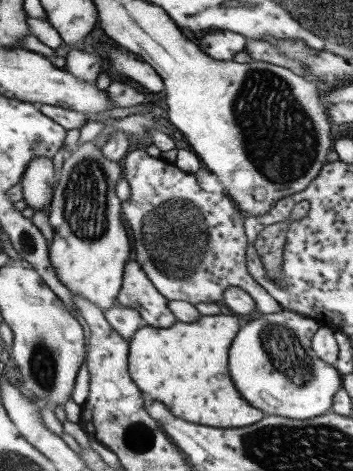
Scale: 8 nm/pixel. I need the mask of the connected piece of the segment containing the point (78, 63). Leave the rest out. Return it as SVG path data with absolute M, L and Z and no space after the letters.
M71 48L66 56L64 69L84 81L96 81L101 68L105 65L106 59L100 53L94 53L94 50L88 48L84 50Z

